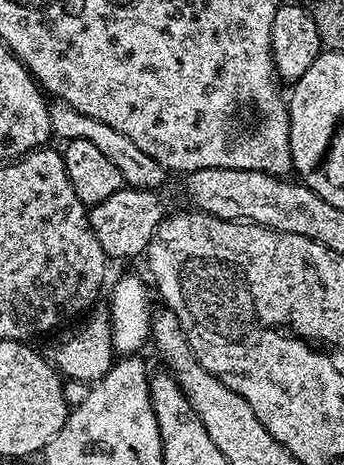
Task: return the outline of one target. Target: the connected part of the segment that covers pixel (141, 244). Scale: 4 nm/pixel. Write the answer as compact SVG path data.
M123 186L112 197L100 201L89 208L90 228L96 233L96 241L100 241L100 249L111 260L134 259L145 252L152 241L156 229L167 218L166 203L158 196L159 192L144 187Z

